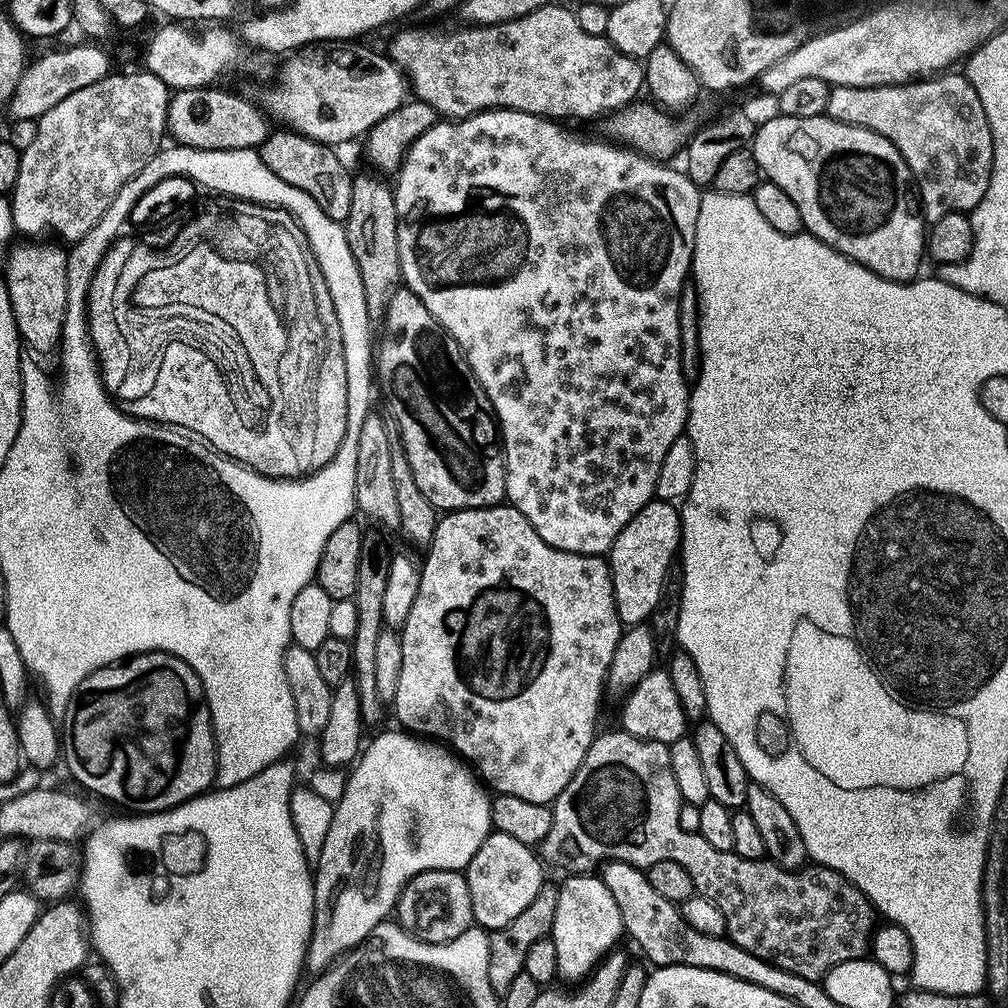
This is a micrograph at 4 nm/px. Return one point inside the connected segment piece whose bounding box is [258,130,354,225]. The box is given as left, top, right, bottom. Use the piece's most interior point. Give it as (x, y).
(316, 169)

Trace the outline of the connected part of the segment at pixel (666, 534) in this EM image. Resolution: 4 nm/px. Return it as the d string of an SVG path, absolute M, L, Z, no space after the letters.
M653 500L618 534L610 553L614 598L620 623L625 626L644 626L651 621L660 604L664 587L673 564L677 563L684 542L682 512L675 503Z

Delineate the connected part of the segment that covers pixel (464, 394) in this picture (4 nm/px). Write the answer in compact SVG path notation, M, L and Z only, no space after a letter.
M401 287L390 300L382 321L384 337L378 340L378 388L388 399L390 415L401 428L401 438L414 479L422 494L444 514L467 512L469 508L499 508L507 501L508 487L504 449L496 411L464 352L454 342L434 314L426 310L422 298Z

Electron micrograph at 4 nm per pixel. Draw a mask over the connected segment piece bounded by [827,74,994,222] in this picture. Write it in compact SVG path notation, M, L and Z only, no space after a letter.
M940 74L935 78L886 88L833 87L828 97L829 117L840 123L877 132L901 151L918 185L920 206L928 222L946 218L946 214L975 212L982 198L986 198L986 190L990 190L990 178L994 170L994 134L990 130L990 118L986 118L982 98L978 98L978 90L974 90L967 75L952 75Z

